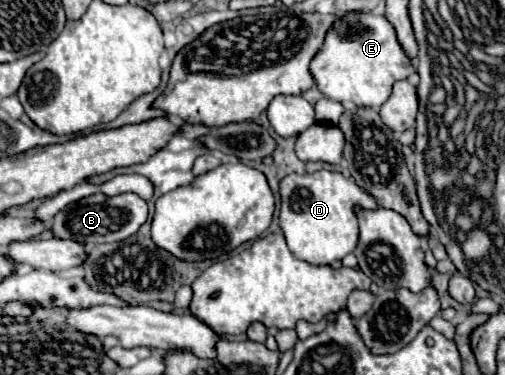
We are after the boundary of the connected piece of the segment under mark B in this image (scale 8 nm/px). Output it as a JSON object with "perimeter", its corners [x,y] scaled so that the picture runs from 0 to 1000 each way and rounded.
{"perimeter":[[[182,517],[166,533],[154,533],[139,544],[135,555],[119,560],[103,587],[103,619],[115,635],[139,635],[166,651],[206,651],[206,645],[238,645],[261,629],[261,619],[273,619],[273,608],[293,587],[293,544],[261,517],[230,517],[230,523],[206,523],[206,517]]]}

